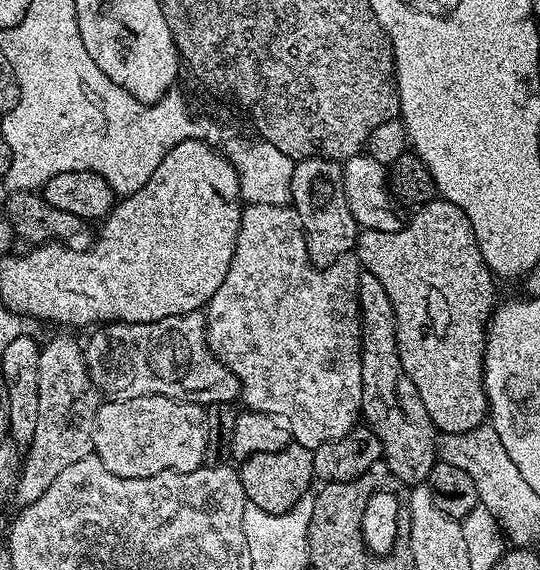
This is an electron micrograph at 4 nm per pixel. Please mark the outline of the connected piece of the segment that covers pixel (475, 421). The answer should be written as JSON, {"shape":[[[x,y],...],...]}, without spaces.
{"shape":[[[435,197],[432,201],[420,206],[414,213],[416,215],[412,219],[408,218],[403,227],[393,233],[360,230],[353,251],[358,258],[360,268],[373,273],[373,277],[377,277],[377,281],[381,281],[385,293],[389,293],[389,301],[393,305],[393,313],[395,314],[395,348],[399,350],[401,365],[405,369],[405,373],[409,373],[409,381],[413,381],[413,385],[433,421],[436,432],[442,433],[444,436],[463,435],[466,431],[472,431],[474,427],[482,426],[489,415],[487,394],[483,384],[483,346],[487,344],[487,324],[492,311],[497,306],[497,298],[495,299],[497,279],[485,265],[485,261],[481,257],[479,242],[473,233],[473,225],[469,225],[469,217],[460,207],[453,205],[445,198]]]}

